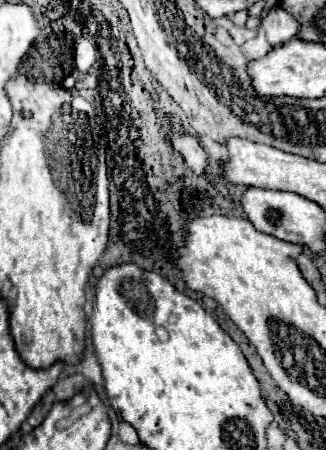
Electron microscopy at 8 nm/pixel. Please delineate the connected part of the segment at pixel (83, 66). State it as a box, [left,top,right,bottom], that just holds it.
[75,38,99,72]

